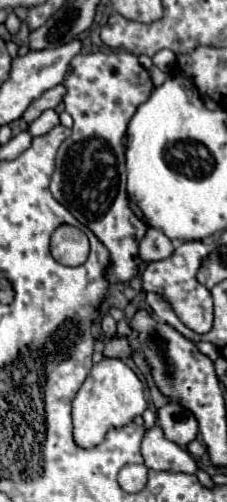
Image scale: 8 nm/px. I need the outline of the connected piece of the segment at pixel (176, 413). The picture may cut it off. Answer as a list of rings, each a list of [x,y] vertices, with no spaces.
[[[168,403],[158,411],[158,425],[164,431],[164,437],[182,449],[198,435],[198,423],[194,421],[194,415],[176,403]]]

